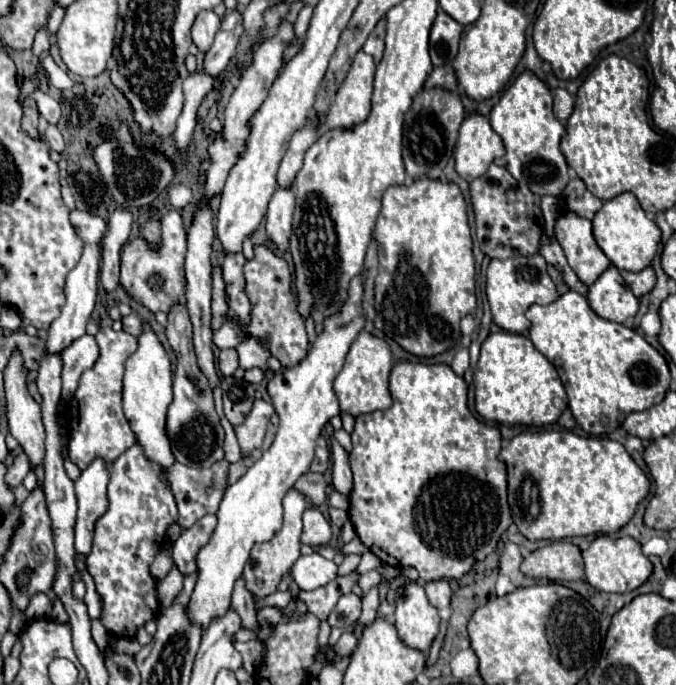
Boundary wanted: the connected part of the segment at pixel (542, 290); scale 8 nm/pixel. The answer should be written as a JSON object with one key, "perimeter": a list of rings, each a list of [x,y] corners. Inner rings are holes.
{"perimeter":[[[541,254],[535,256],[519,256],[519,258],[509,258],[509,260],[491,260],[487,268],[487,300],[491,306],[493,322],[507,330],[521,334],[525,332],[531,324],[525,318],[525,310],[531,304],[551,304],[559,298],[553,280],[547,274],[547,262]]]}

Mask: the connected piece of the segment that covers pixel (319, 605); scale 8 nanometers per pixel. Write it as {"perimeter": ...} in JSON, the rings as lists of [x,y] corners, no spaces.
{"perimeter":[[[351,572],[349,576],[343,576],[343,578],[335,578],[333,582],[317,588],[317,590],[311,590],[311,592],[299,592],[297,598],[301,598],[309,612],[317,612],[317,618],[319,620],[327,620],[327,616],[333,612],[333,608],[337,606],[337,600],[345,594],[345,592],[351,592],[351,586],[357,582],[357,572]]]}

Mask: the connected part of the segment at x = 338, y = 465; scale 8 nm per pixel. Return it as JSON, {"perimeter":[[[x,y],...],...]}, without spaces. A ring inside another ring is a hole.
{"perimeter":[[[327,424],[325,426],[329,440],[331,440],[331,452],[333,452],[333,486],[337,492],[341,494],[349,494],[351,486],[353,486],[353,476],[351,476],[351,468],[349,468],[349,456],[347,452],[339,446],[339,442],[333,436],[333,426]]]}

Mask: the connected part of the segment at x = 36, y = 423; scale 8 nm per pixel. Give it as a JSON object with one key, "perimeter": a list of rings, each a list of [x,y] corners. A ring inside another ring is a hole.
{"perimeter":[[[15,352],[5,368],[5,392],[7,392],[7,418],[9,418],[9,432],[11,436],[19,442],[19,446],[23,448],[23,452],[29,458],[31,470],[35,470],[37,466],[43,464],[43,456],[45,456],[45,426],[41,420],[41,406],[29,396],[27,392],[27,370],[23,368],[21,356]]]}

